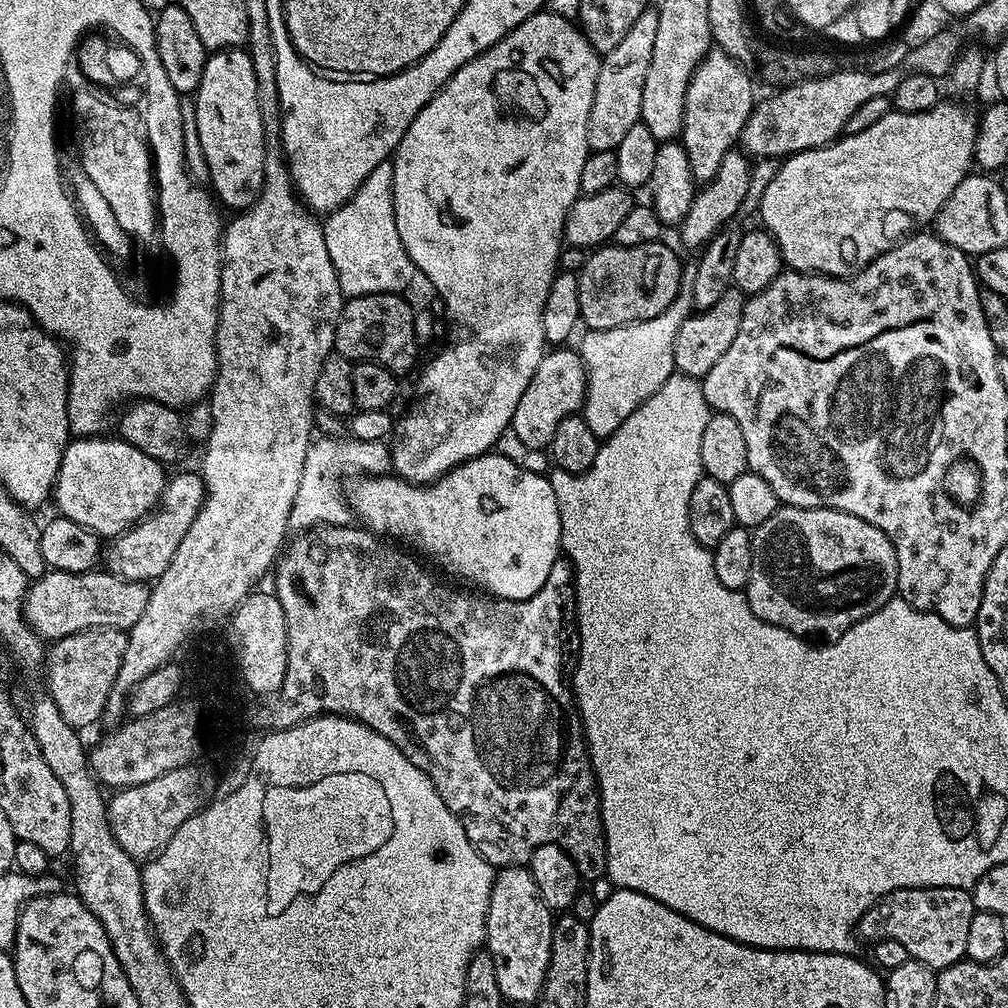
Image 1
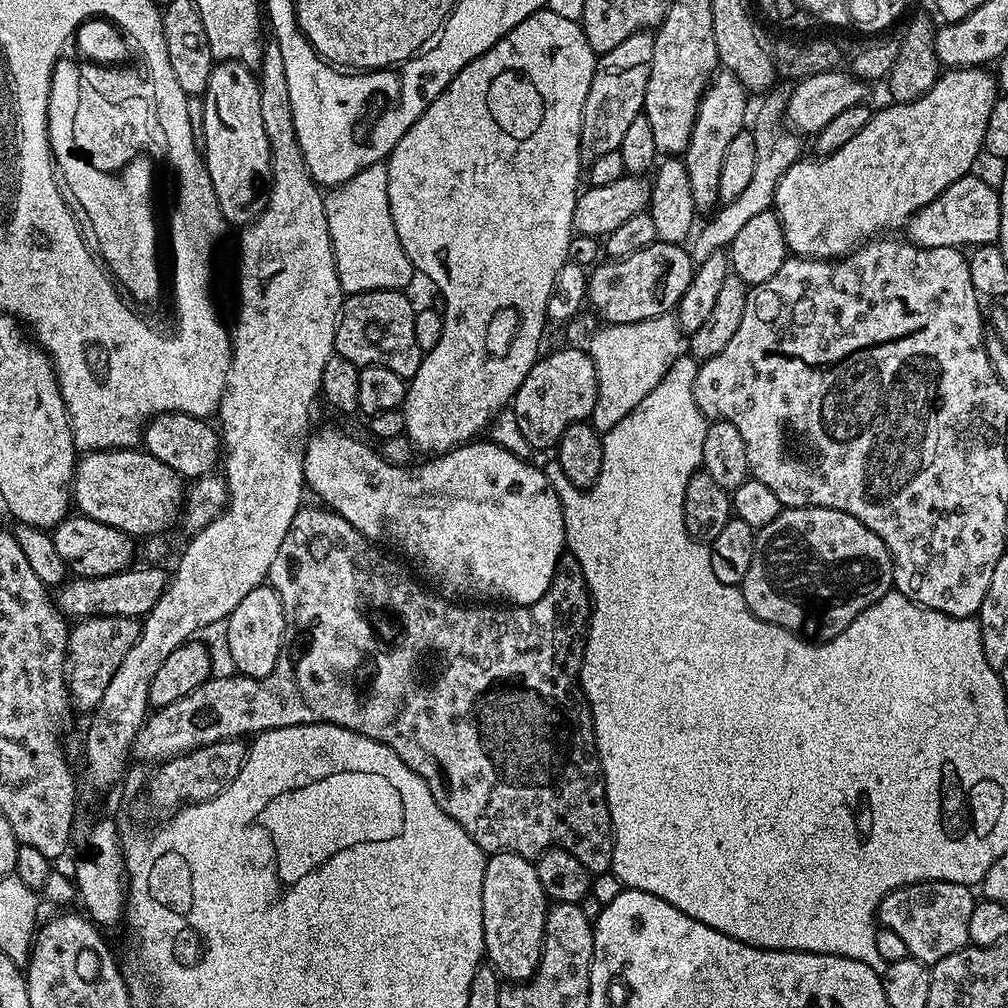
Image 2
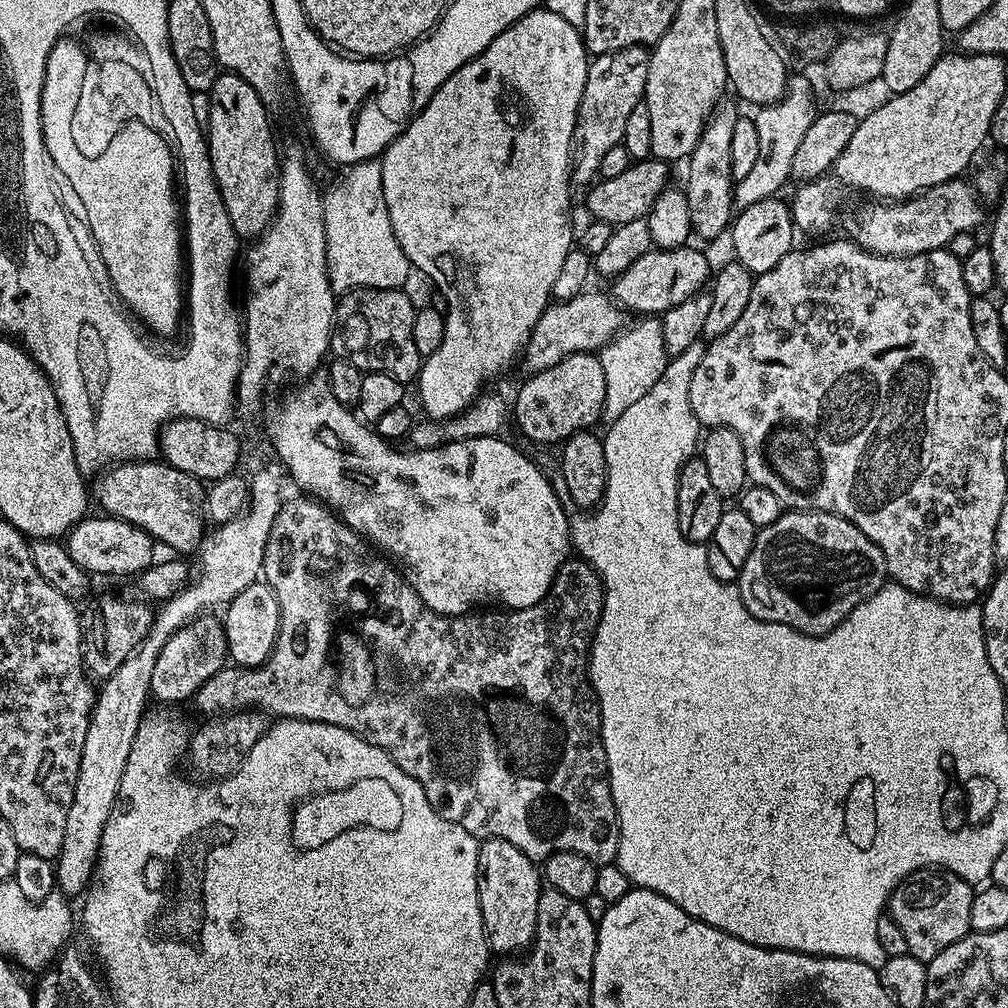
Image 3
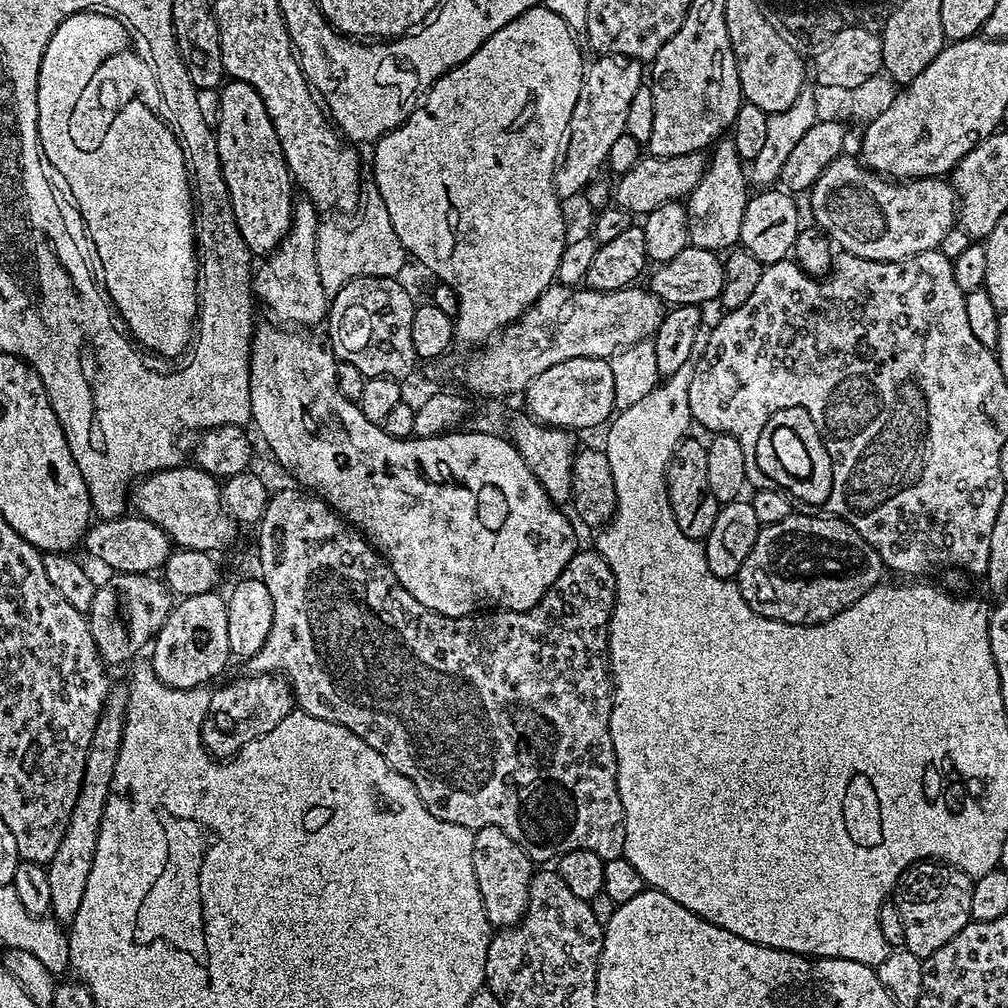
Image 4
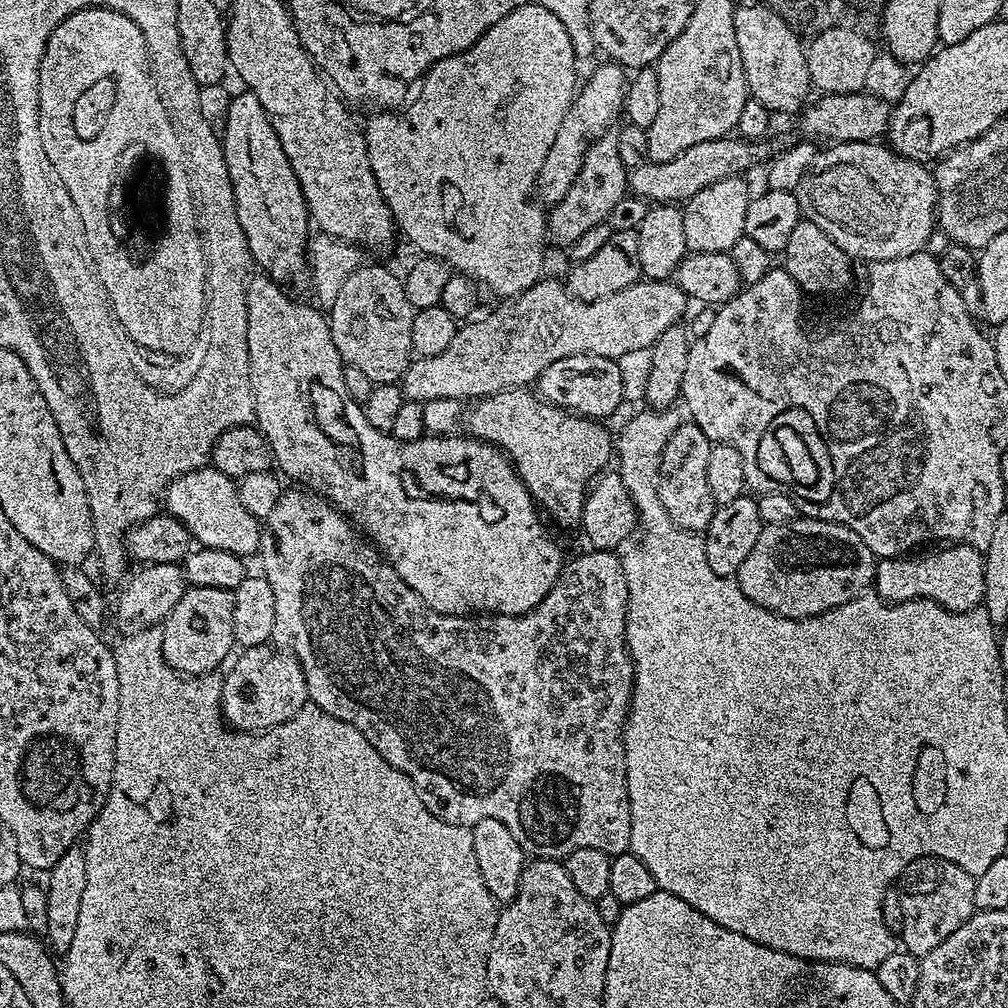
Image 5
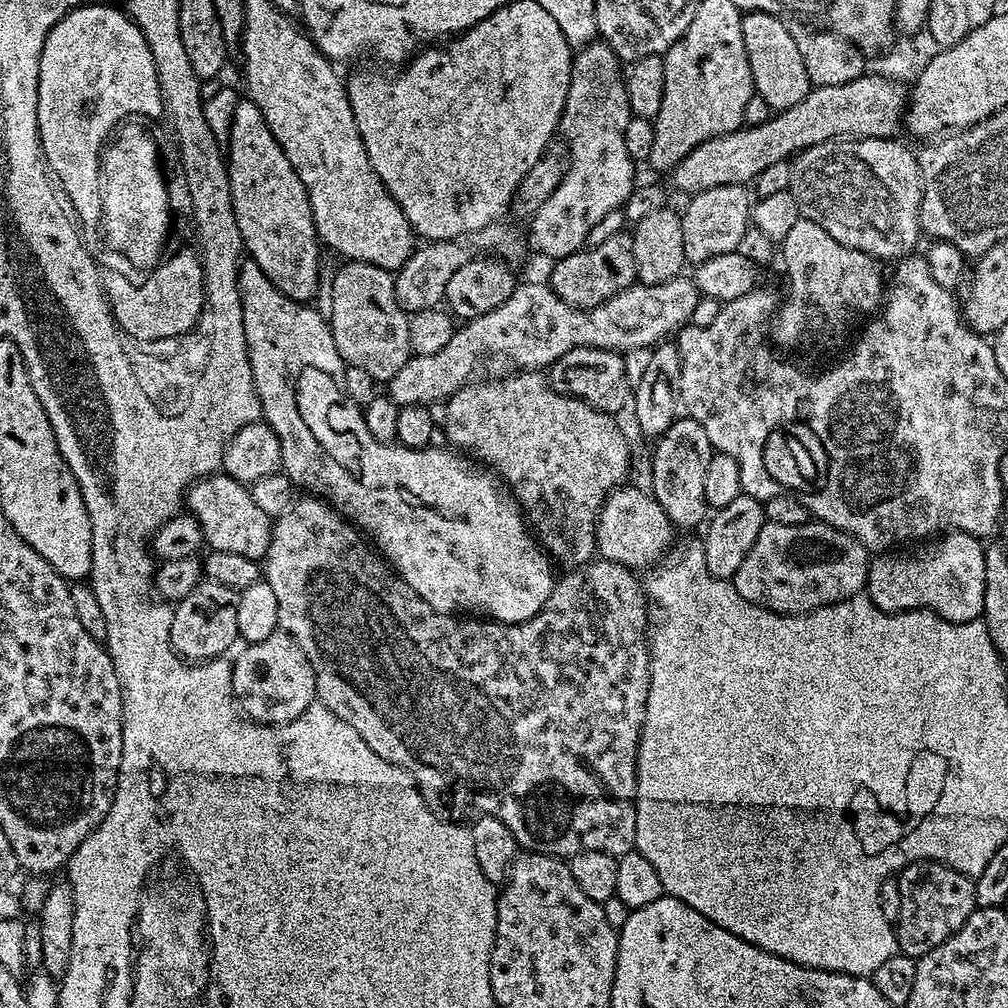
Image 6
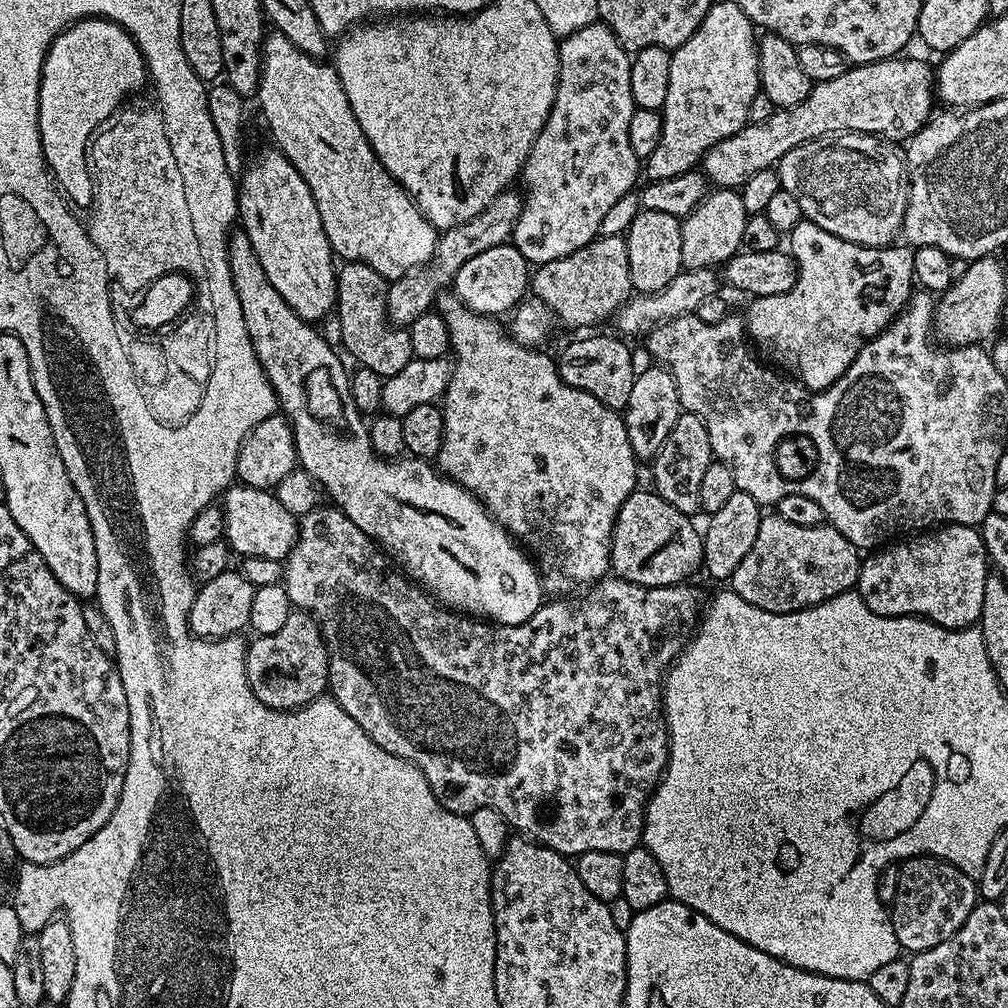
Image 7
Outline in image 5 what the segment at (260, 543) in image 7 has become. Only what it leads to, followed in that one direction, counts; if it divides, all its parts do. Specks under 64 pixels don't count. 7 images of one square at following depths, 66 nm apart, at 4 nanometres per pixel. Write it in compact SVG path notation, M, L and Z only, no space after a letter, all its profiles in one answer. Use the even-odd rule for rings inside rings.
M202 466L198 470L182 474L176 480L171 480L162 500L165 505L168 503L167 515L181 520L190 530L197 545L226 550L241 558L255 557L259 553L261 521L257 520L254 514L250 514L246 506L242 506L237 481L222 474L217 468Z

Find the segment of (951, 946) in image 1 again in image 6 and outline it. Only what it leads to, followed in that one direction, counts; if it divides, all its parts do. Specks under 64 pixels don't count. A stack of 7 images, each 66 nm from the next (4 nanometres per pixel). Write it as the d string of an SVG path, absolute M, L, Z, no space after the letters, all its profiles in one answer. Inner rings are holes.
M916 860L898 873L898 879L902 890L902 914L898 914L894 927L897 949L905 956L919 958L946 942L978 907L973 877L964 876L939 860Z

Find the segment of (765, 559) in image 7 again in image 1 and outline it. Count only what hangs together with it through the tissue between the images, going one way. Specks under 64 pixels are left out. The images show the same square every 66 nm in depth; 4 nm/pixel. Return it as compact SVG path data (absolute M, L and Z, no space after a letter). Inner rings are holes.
M781 506L752 532L754 562L746 595L750 610L766 622L801 638L831 642L842 638L850 626L862 622L874 610L882 610L897 595L898 562L890 538L878 526L870 526L854 514L833 508Z

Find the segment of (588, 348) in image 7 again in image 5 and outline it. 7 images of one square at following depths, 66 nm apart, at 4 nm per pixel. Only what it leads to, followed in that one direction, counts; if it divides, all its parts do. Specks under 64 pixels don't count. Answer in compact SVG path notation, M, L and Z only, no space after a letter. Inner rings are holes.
M574 354L570 358L558 358L558 362L553 362L546 366L546 370L542 370L538 381L538 395L548 404L565 408L575 416L587 416L589 420L604 422L607 421L607 416L612 416L619 410L620 404L625 403L622 394L622 370L617 361L598 354Z

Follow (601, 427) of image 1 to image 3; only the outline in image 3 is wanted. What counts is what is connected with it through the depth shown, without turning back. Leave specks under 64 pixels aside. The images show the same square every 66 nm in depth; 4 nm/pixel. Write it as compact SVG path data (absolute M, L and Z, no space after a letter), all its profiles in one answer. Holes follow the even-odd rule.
M641 320L644 320L641 324L636 324L633 328L631 325L604 348L599 349L602 371L606 374L606 402L603 414L605 421L617 420L630 405L642 398L642 394L646 394L646 390L650 390L650 386L654 386L654 382L658 382L658 378L662 378L664 372L669 371L670 357L664 348L660 320Z

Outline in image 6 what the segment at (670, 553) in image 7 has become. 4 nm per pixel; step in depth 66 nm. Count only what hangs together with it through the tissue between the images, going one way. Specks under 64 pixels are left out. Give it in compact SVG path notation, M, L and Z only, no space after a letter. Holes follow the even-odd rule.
M621 486L608 493L596 515L596 550L603 559L625 564L633 570L651 569L673 547L674 525L666 510L647 491Z

